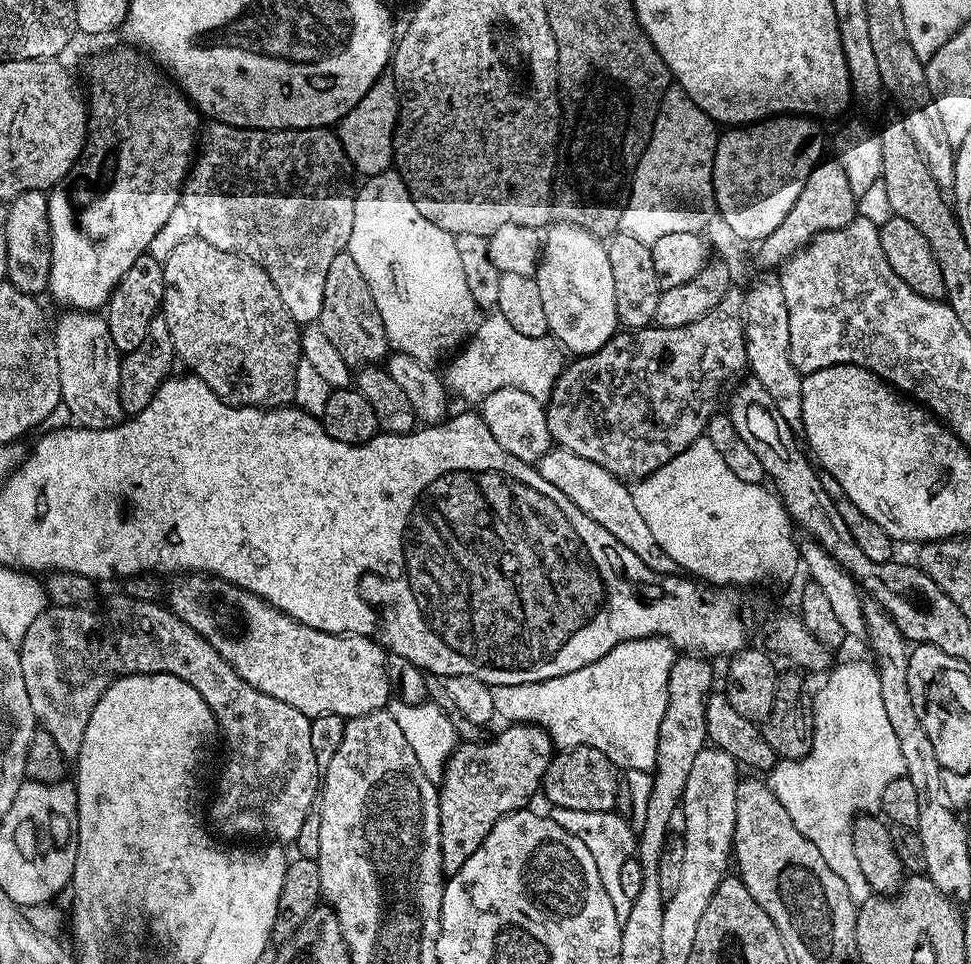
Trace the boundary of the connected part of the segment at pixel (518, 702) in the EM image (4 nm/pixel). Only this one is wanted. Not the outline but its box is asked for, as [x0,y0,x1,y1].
[491,636,677,774]

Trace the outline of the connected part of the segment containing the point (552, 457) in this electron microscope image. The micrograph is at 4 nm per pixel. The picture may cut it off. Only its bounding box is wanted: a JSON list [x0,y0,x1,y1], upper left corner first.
[538,446,677,574]

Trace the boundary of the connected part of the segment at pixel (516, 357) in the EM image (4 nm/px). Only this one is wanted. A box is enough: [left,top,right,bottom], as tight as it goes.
[446,318,565,402]

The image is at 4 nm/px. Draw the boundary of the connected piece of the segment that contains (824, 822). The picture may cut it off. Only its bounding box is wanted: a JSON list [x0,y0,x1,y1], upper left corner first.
[766,660,906,906]

